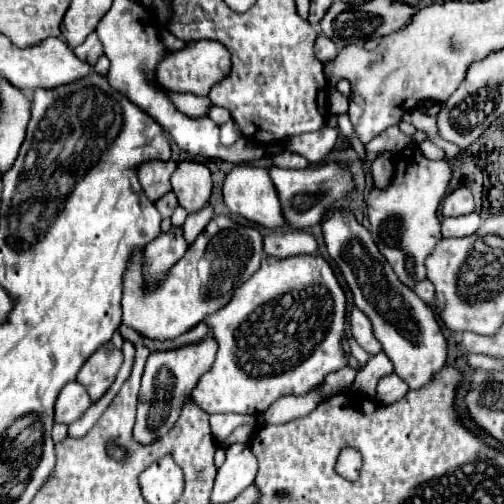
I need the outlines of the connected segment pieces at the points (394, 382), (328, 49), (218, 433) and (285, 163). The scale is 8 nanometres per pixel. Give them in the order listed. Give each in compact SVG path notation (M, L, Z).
M390 373L390 375L382 377L382 381L378 383L376 399L382 405L390 405L390 403L402 399L404 395L406 395L406 381L400 379L396 373Z
M320 35L316 39L316 57L322 63L330 63L330 61L334 61L338 57L338 47L332 41L328 41L328 37Z
M236 413L210 415L212 435L216 437L216 441L224 441L242 423L256 423L256 417L254 415L236 415Z
M288 150L272 156L271 159L278 167L284 167L284 169L304 169L310 165L304 157Z

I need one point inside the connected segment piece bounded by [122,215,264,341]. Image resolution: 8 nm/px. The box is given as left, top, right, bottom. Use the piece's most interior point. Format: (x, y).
(226, 254)

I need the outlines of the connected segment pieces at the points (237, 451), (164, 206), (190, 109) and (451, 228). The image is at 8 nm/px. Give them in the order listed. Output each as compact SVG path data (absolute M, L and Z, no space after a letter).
M230 445L226 449L226 461L218 469L218 477L212 489L212 503L224 503L234 499L242 489L254 483L258 473L256 457L252 457L250 445Z
M166 193L166 195L156 203L156 209L160 211L162 219L166 219L166 217L172 217L172 213L174 213L176 205L178 205L176 195L174 195L174 193Z
M168 93L172 97L172 103L176 103L176 107L188 115L188 117L208 117L208 111L212 107L212 101L208 97L198 97L198 95L174 95Z
M476 213L464 215L464 217L448 217L442 219L442 235L444 237L468 237L476 233L480 227L480 217Z

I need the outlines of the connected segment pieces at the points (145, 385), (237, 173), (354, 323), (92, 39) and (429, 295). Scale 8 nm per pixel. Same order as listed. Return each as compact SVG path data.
M210 335L196 345L186 345L172 351L156 351L148 355L146 367L142 373L138 415L136 415L136 425L134 425L136 441L148 445L160 439L162 435L166 435L174 427L192 389L198 385L200 377L212 367L214 355L216 355L216 341L212 341Z
M236 165L224 179L222 187L224 203L234 215L242 215L244 219L264 225L264 227L280 227L284 225L284 217L280 217L280 203L276 201L276 189L266 169L252 165Z
M352 307L350 309L350 329L352 329L352 337L354 341L364 349L368 351L370 355L376 355L380 353L380 343L372 337L372 329L370 329L370 321L368 317L364 317L364 313L358 309L358 307Z
M92 31L92 33L84 39L84 43L74 49L74 53L76 53L76 57L80 57L80 59L88 61L90 65L94 65L94 63L98 61L100 53L102 53L102 43L100 43L96 31Z
M424 279L424 281L420 281L416 287L414 287L414 291L416 291L416 295L424 301L424 303L432 303L434 301L434 285L428 281L428 279Z

